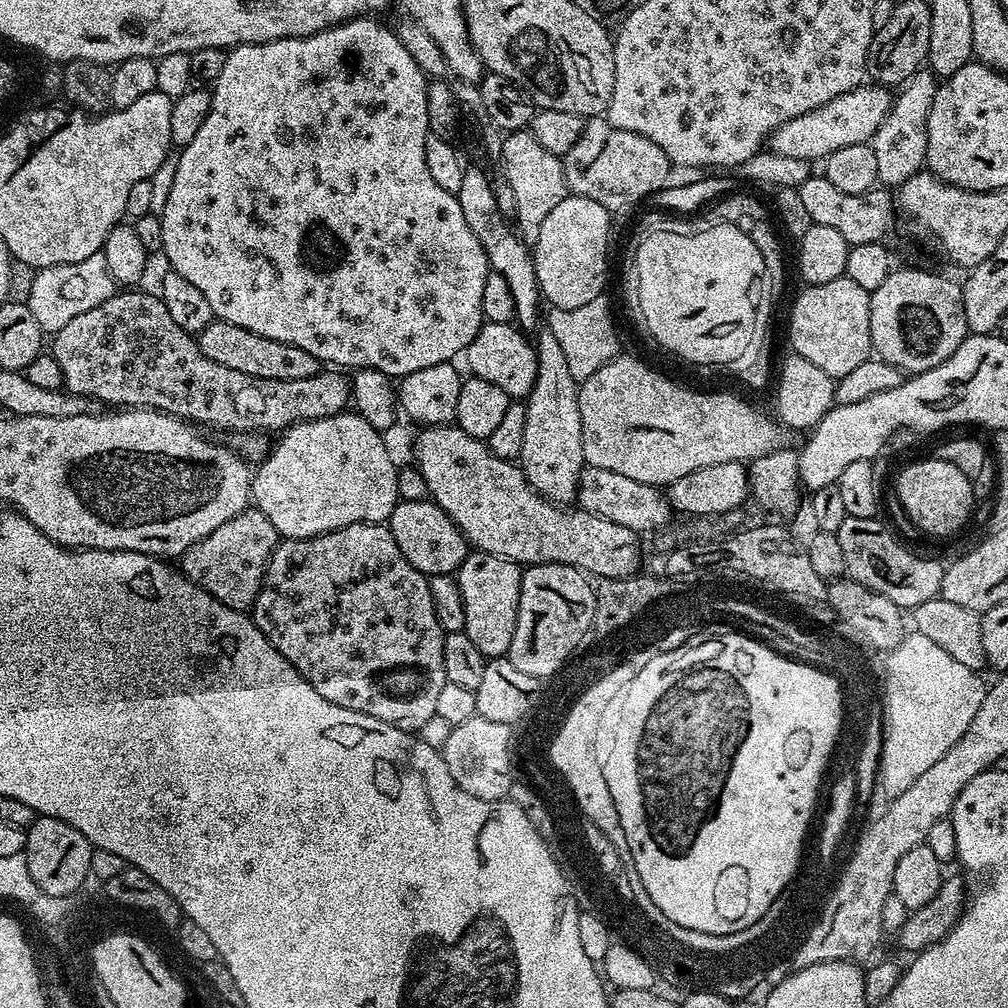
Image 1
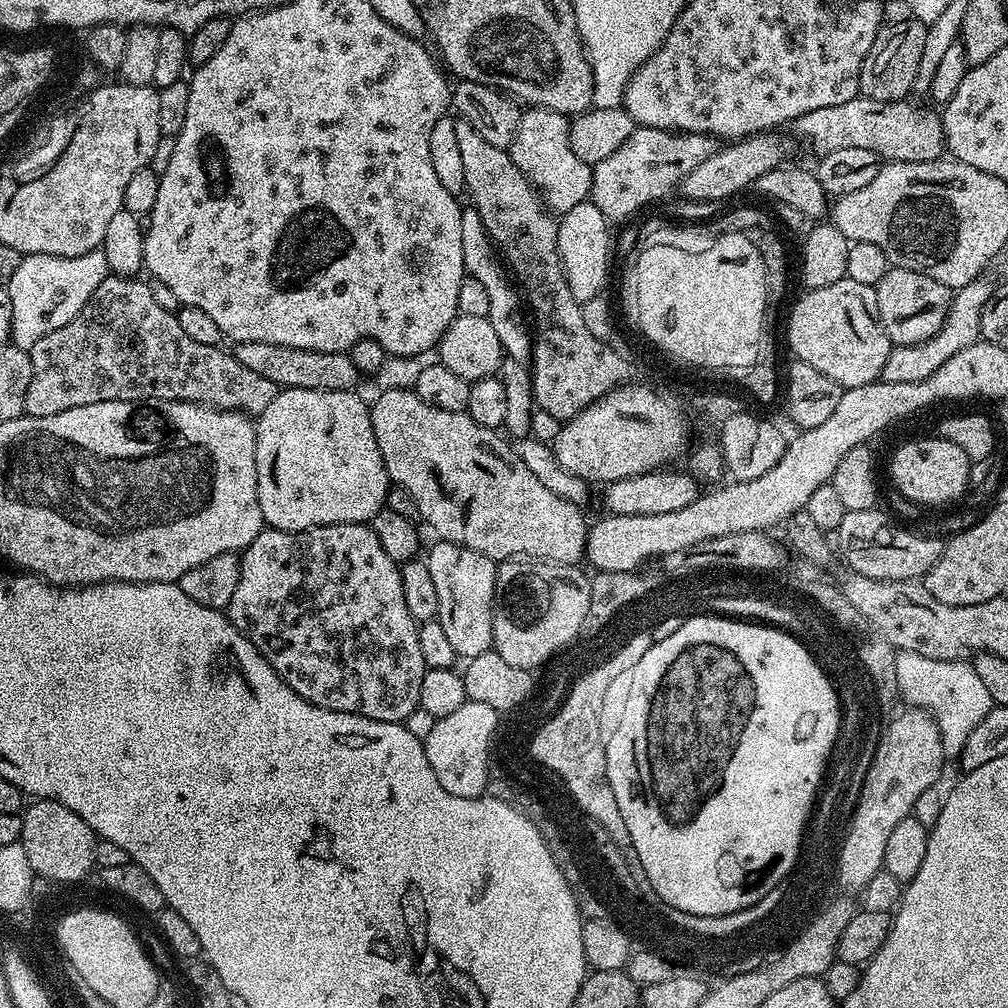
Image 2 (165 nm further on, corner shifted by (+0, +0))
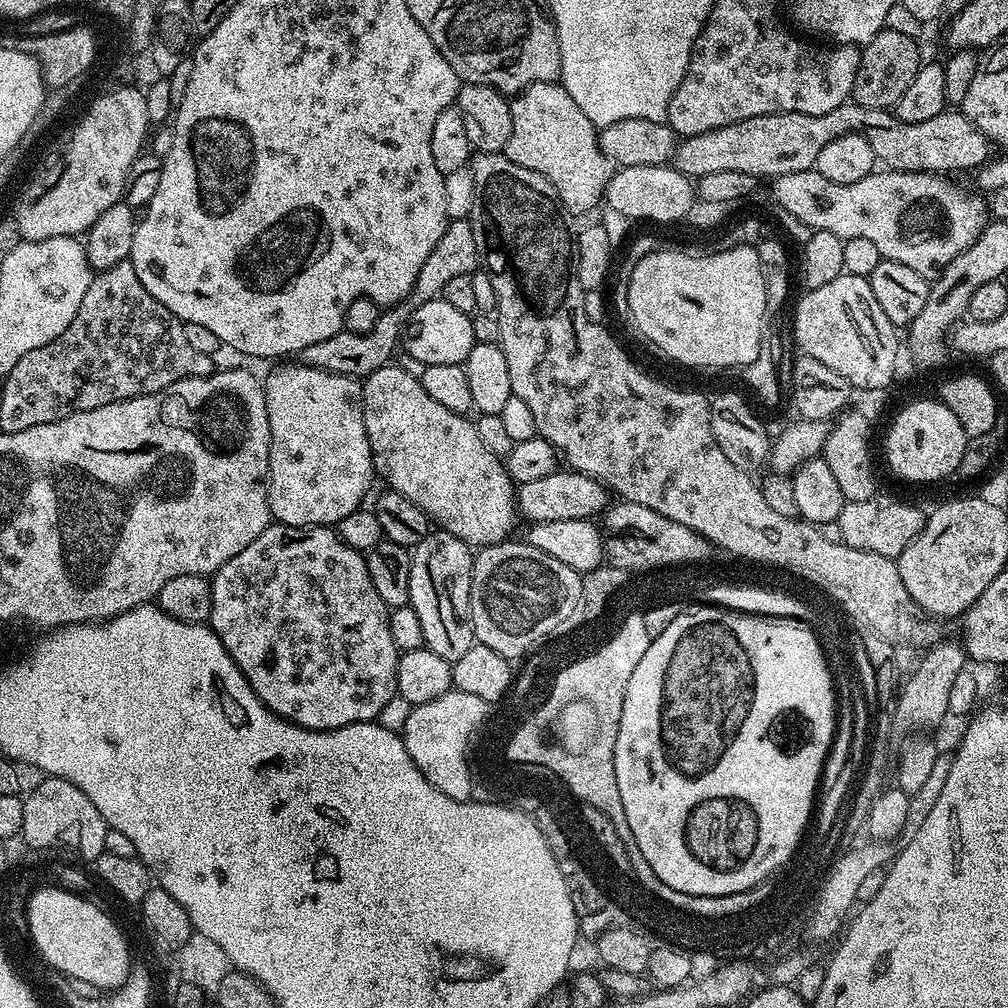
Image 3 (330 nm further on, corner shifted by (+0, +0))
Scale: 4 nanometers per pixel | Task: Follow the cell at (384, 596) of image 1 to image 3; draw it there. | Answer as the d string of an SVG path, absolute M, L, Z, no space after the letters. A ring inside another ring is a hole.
M279 522L269 523L268 528L262 530L262 534L258 534L258 538L254 538L254 542L250 542L250 546L246 546L246 550L242 550L239 554L234 554L234 558L230 558L230 562L223 564L211 577L211 581L212 609L210 610L210 618L207 623L210 625L213 634L222 642L222 646L226 646L230 658L234 658L238 670L242 670L246 682L250 682L254 694L258 694L260 701L274 714L278 714L284 720L289 720L291 724L297 724L315 732L325 732L326 730L341 728L342 726L350 726L351 724L367 724L375 721L380 715L382 706L386 706L386 702L390 702L390 698L398 695L396 691L396 675L398 674L398 662L400 661L401 652L394 646L394 637L390 632L390 618L388 617L390 609L386 606L386 602L382 602L382 597L379 596L378 590L374 590L374 582L370 582L370 570L368 569L365 553L346 546L344 539L340 537L339 531L335 527L313 526L311 528L299 528L298 526L290 526L289 524L281 524Z

